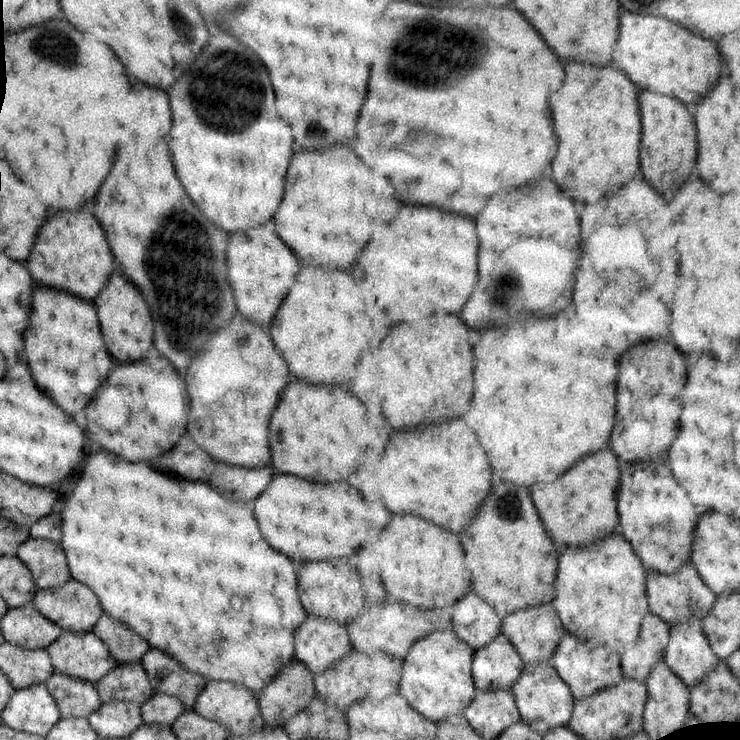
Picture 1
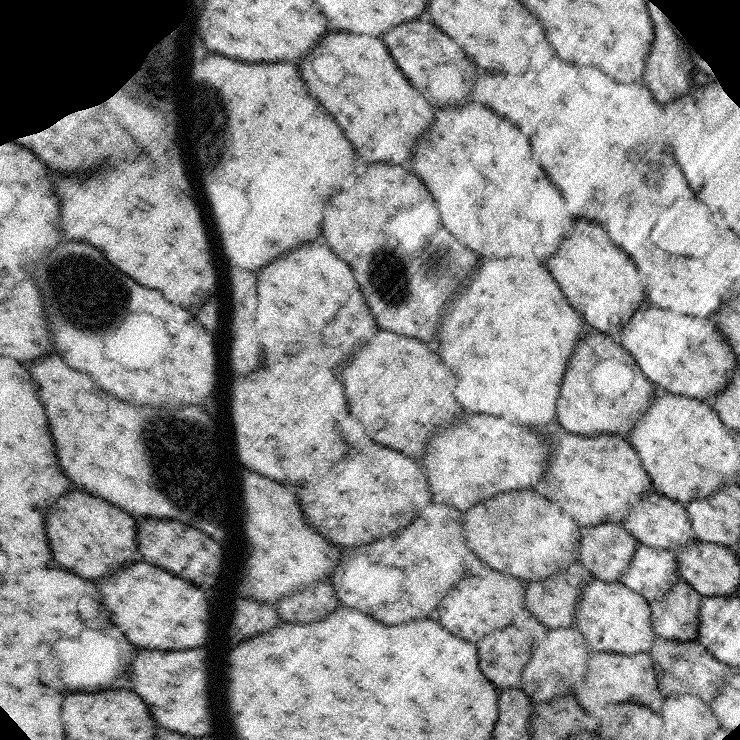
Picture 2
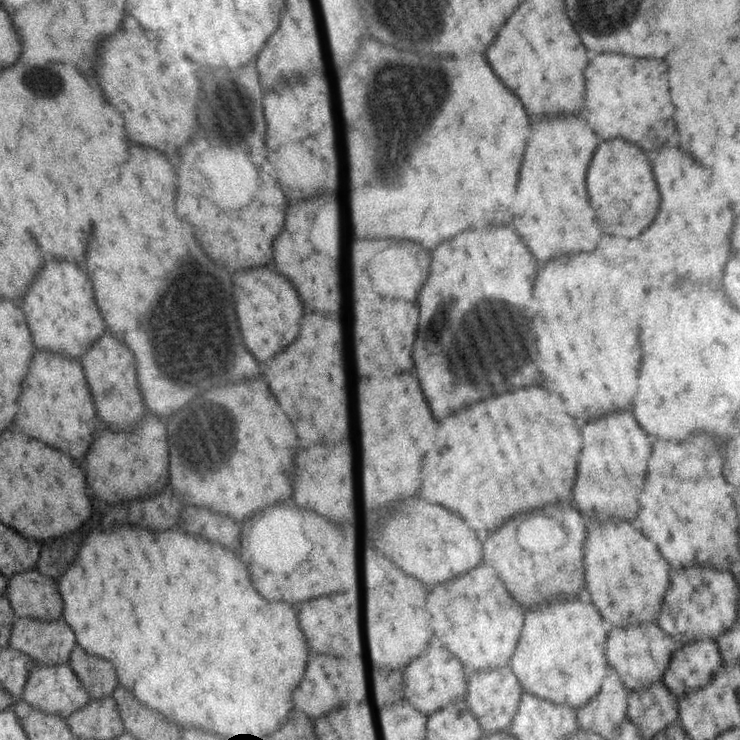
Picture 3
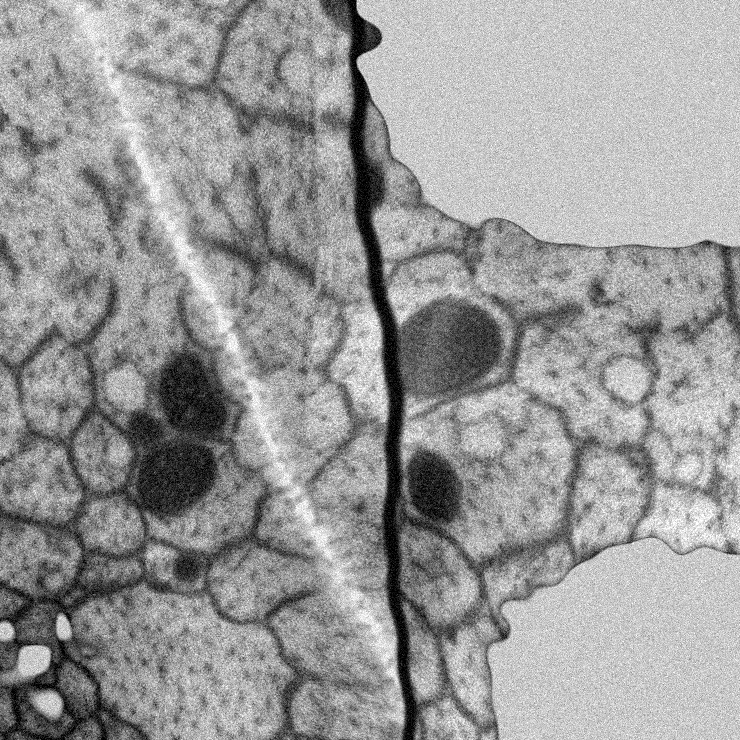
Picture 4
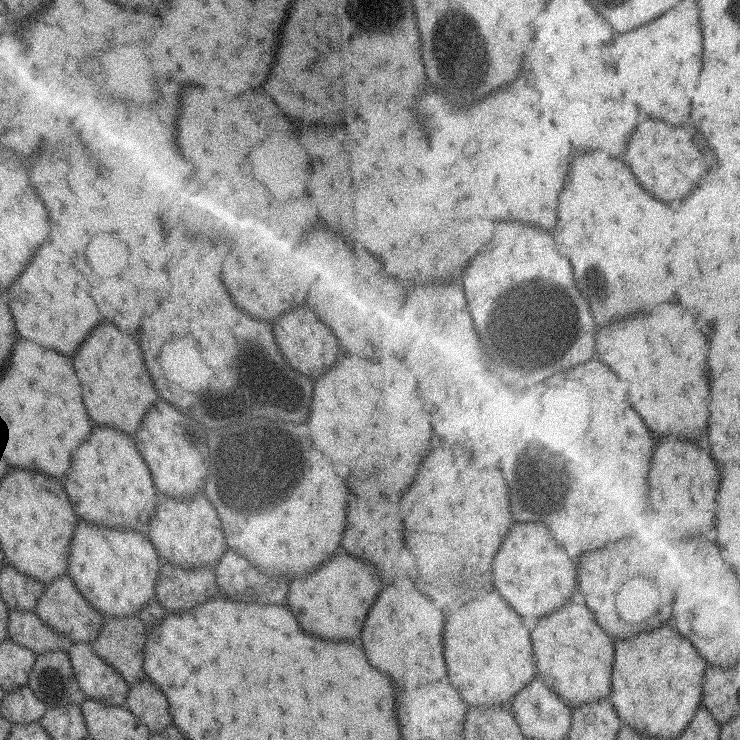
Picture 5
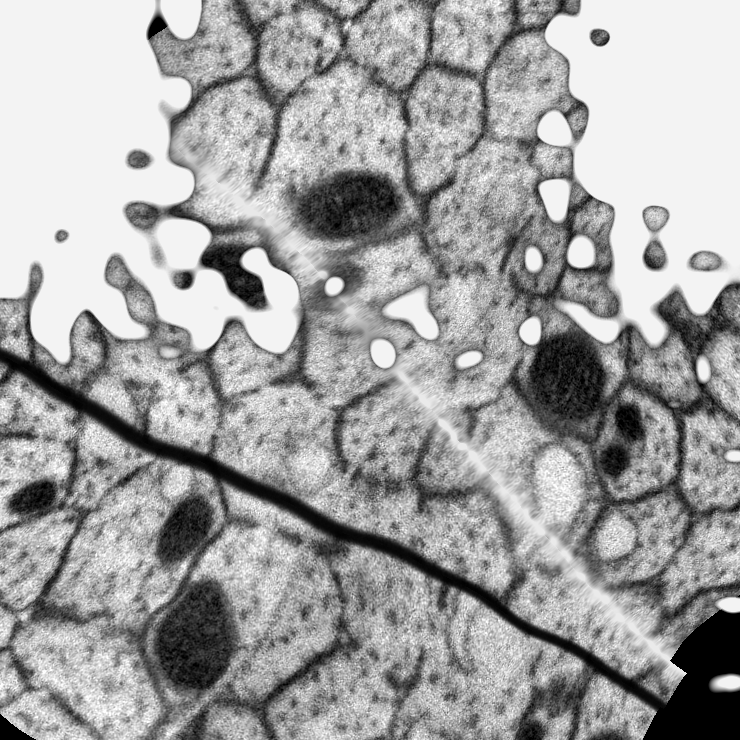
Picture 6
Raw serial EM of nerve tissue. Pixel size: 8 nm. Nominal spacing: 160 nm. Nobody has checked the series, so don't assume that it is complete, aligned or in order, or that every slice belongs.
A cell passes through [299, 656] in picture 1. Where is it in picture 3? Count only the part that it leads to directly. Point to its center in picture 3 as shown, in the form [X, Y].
[329, 682]

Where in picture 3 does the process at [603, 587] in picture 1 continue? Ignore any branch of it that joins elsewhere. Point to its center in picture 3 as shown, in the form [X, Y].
[562, 657]

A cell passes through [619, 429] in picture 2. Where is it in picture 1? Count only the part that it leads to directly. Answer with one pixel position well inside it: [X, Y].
[580, 510]

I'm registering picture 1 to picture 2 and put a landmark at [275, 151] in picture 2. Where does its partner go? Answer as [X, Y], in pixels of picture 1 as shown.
[506, 135]

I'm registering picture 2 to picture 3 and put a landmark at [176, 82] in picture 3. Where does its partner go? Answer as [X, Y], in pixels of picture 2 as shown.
[38, 298]

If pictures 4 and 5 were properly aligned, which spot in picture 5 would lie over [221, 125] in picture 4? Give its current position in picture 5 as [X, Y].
[257, 114]

